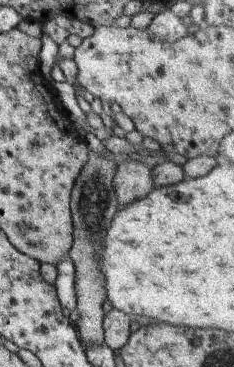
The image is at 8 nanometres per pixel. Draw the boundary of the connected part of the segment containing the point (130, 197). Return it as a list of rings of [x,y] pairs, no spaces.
[[[139,160],[119,164],[112,185],[119,209],[128,207],[138,199],[144,199],[155,188],[151,170]]]

